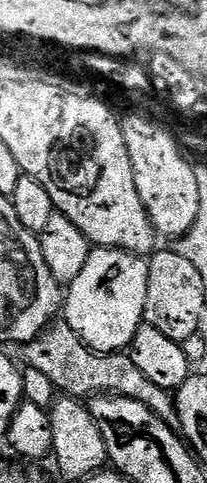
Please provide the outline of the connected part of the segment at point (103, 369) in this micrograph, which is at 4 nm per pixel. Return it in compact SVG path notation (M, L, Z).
M66 323L48 325L39 336L22 346L21 353L22 364L33 371L41 371L41 375L49 375L49 383L53 383L60 394L76 399L90 399L96 395L128 397L137 403L145 403L145 407L149 407L149 411L156 413L166 425L175 427L179 424L172 394L157 387L157 383L149 383L130 355L126 352L92 353Z

